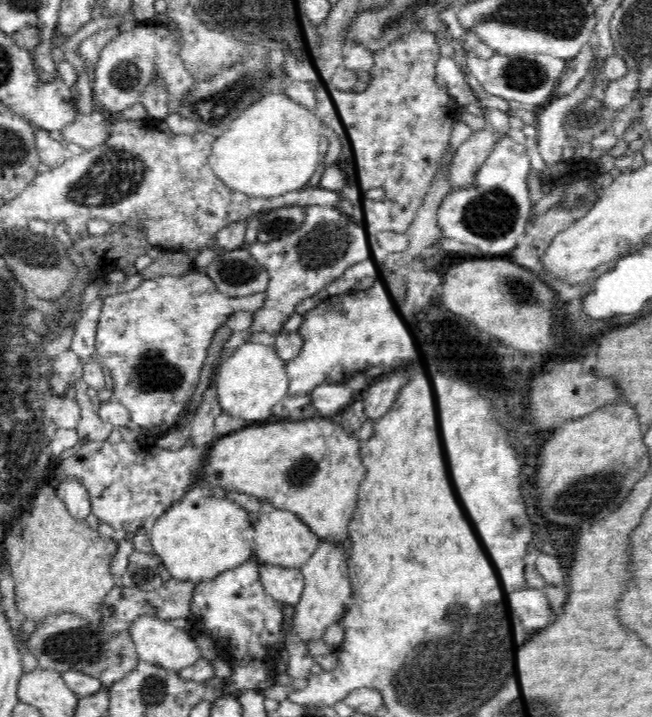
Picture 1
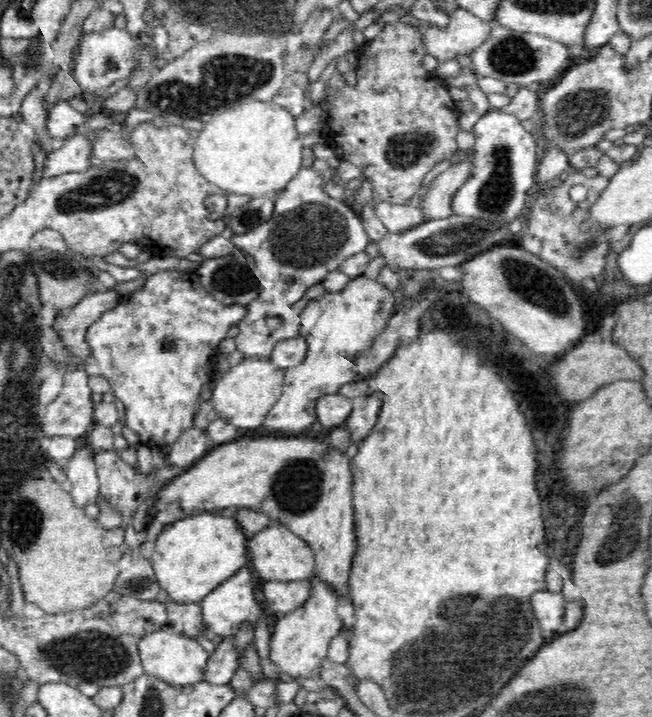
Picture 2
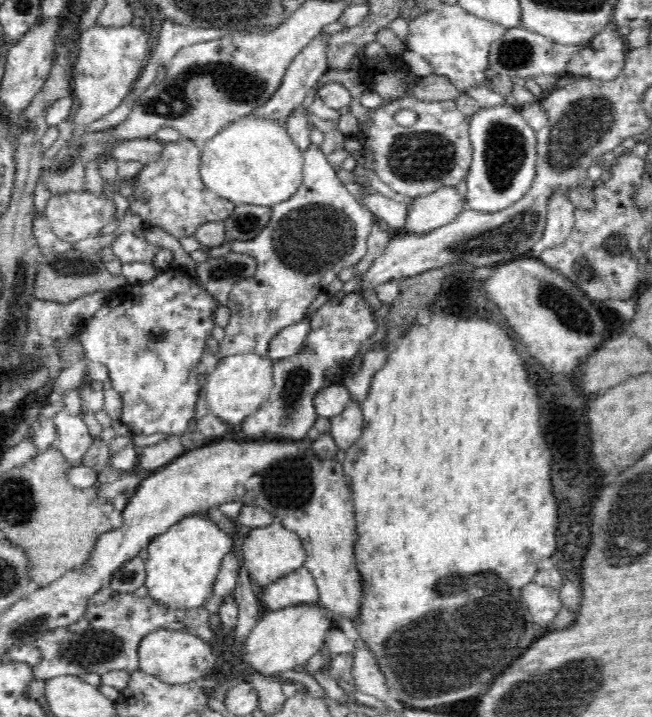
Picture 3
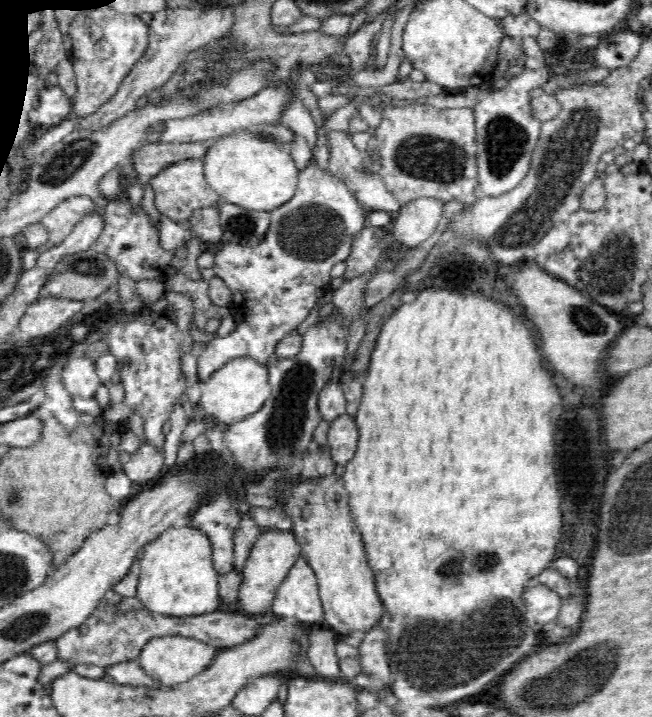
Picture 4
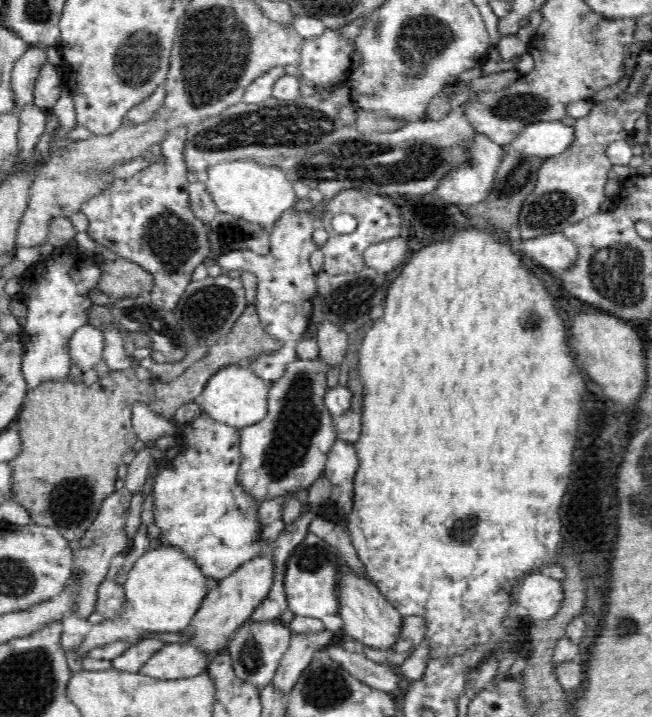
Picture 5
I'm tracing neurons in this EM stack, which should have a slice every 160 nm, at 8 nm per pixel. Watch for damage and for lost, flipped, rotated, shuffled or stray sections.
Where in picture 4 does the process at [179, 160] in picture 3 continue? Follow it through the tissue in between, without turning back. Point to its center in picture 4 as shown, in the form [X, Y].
[181, 190]

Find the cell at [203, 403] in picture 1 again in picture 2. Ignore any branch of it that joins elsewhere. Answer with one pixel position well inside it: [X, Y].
[195, 443]

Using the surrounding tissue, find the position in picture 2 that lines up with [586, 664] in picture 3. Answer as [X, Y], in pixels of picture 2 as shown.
[593, 671]

